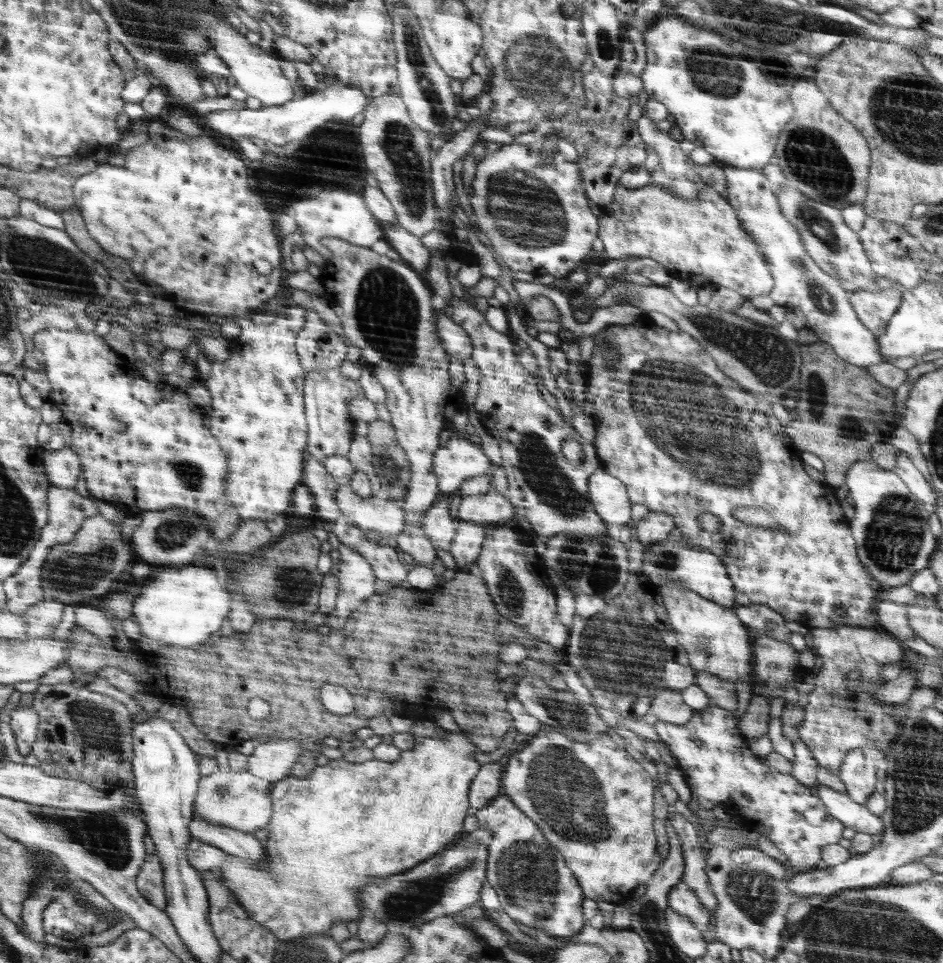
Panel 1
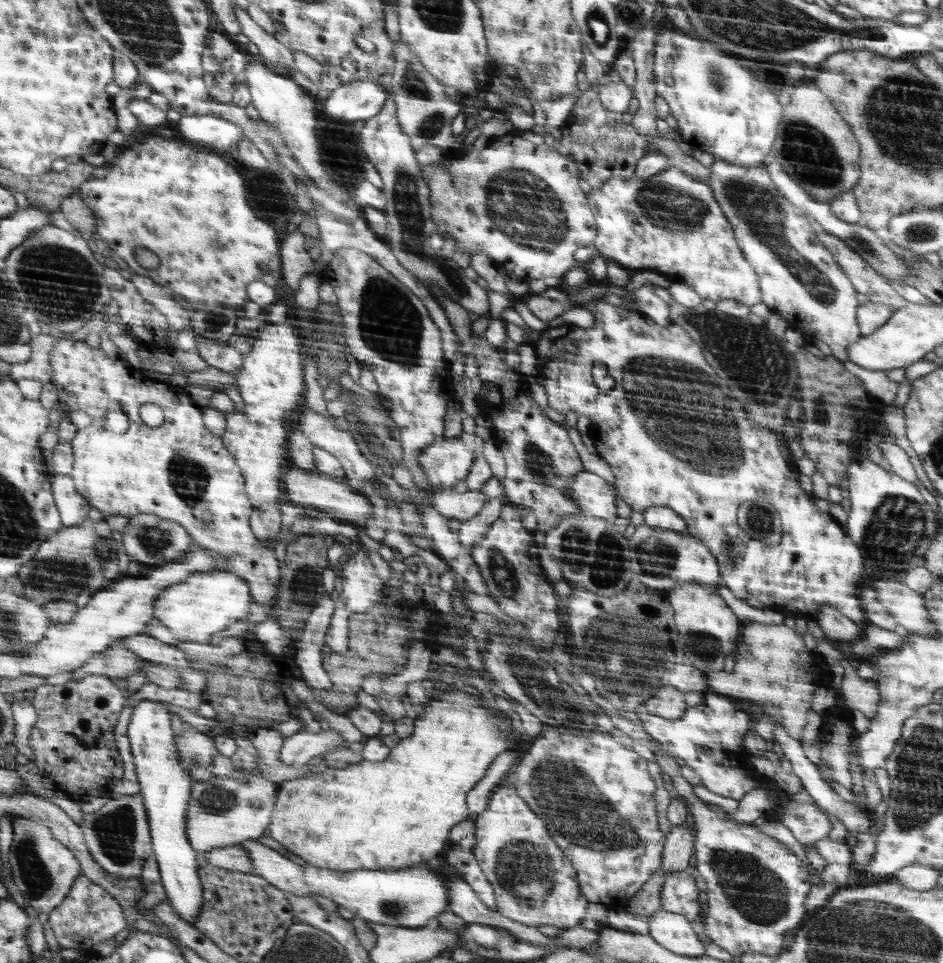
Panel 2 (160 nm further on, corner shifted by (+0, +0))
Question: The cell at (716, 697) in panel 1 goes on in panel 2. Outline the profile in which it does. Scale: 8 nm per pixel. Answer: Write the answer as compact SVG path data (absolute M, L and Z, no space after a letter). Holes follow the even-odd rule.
M743 623L737 647L735 648L735 663L732 672L710 672L706 674L706 684L710 692L724 695L728 698L752 700L762 706L762 712L774 717L787 730L792 738L800 738L806 727L806 715L810 711L812 695L818 688L830 688L829 666L821 656L804 645L804 639L794 628L785 623L767 625L760 623Z

